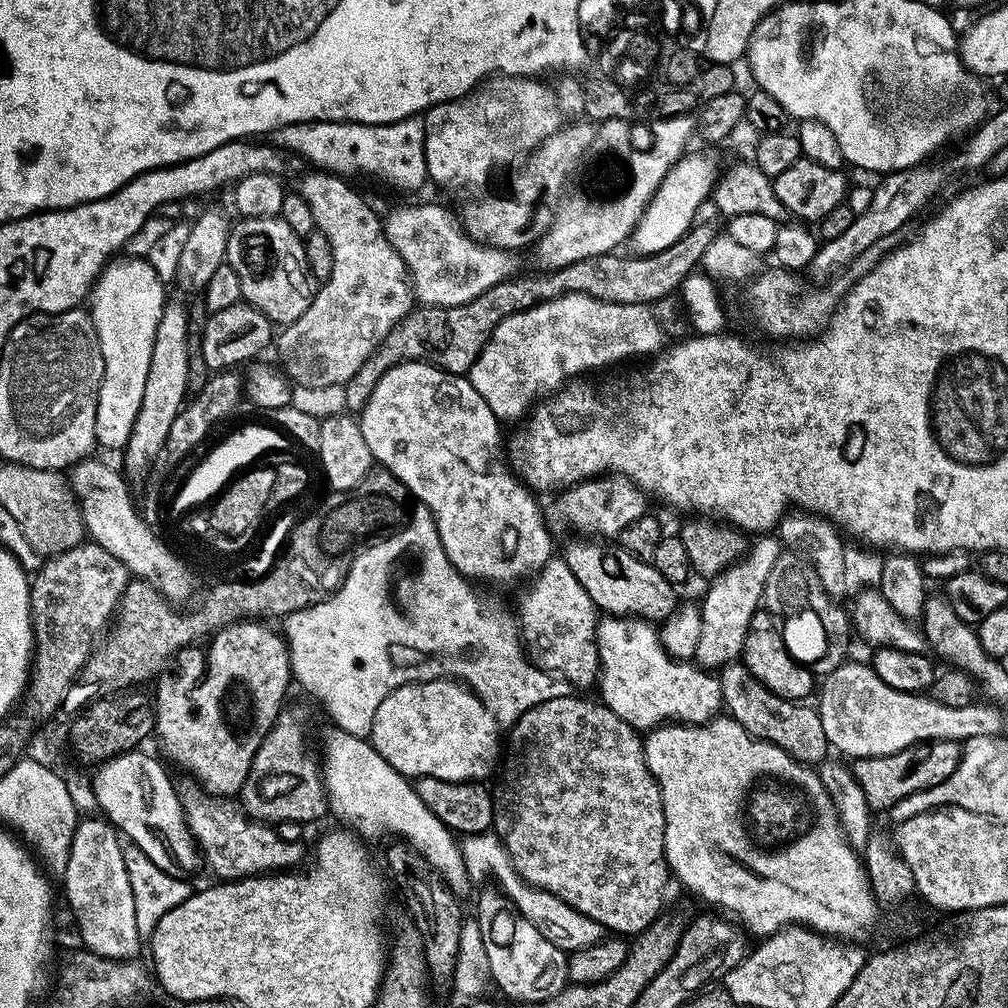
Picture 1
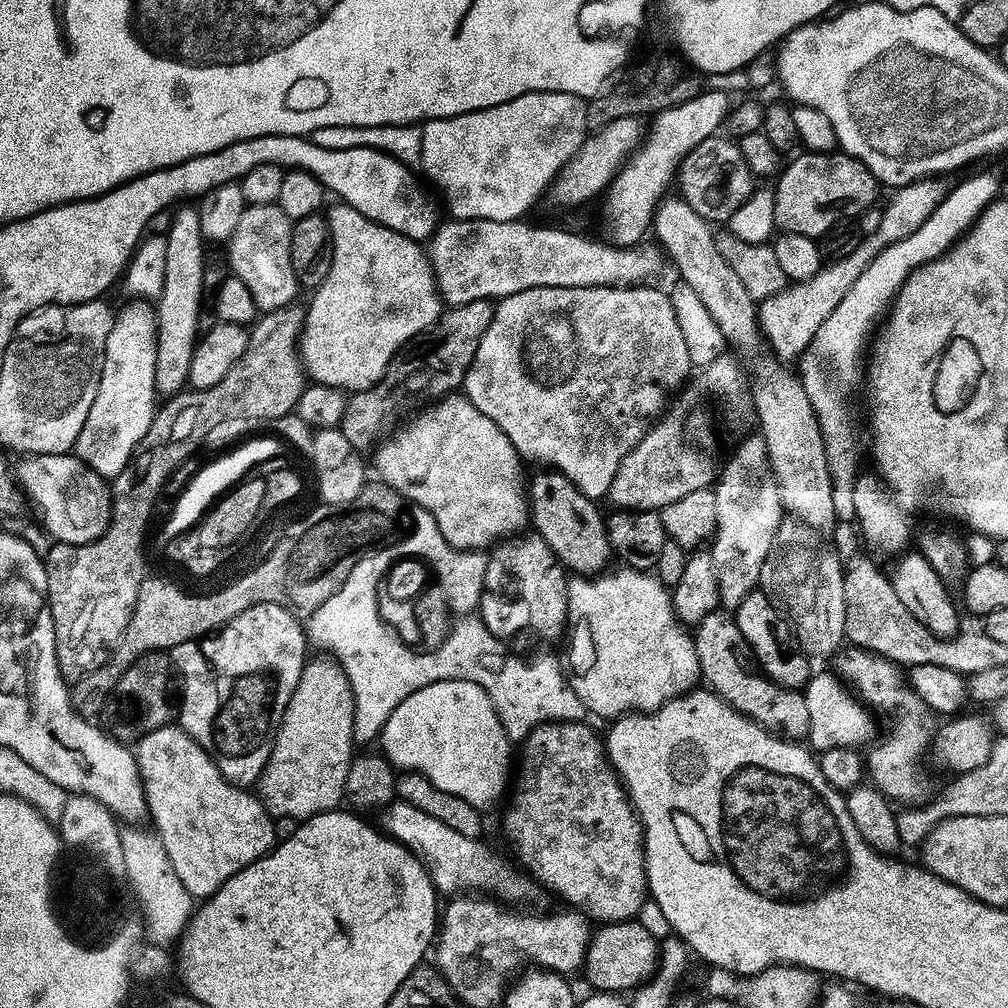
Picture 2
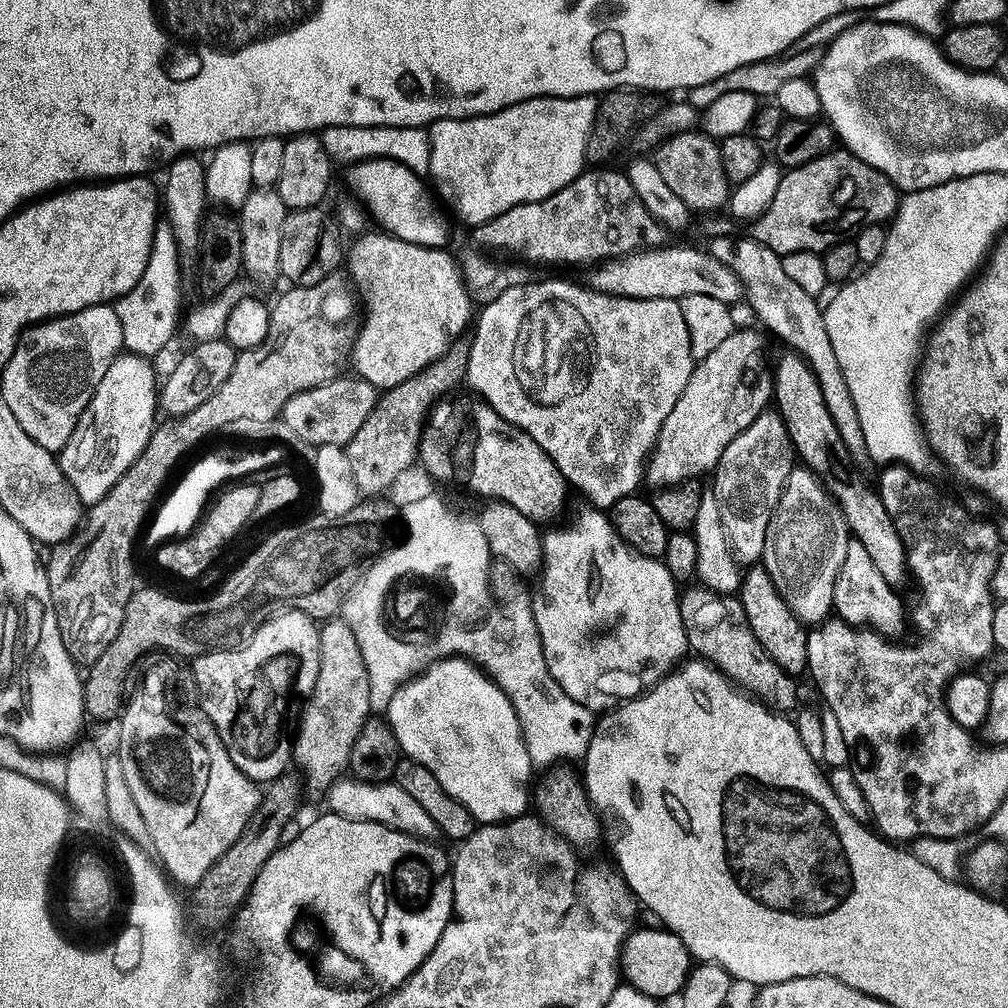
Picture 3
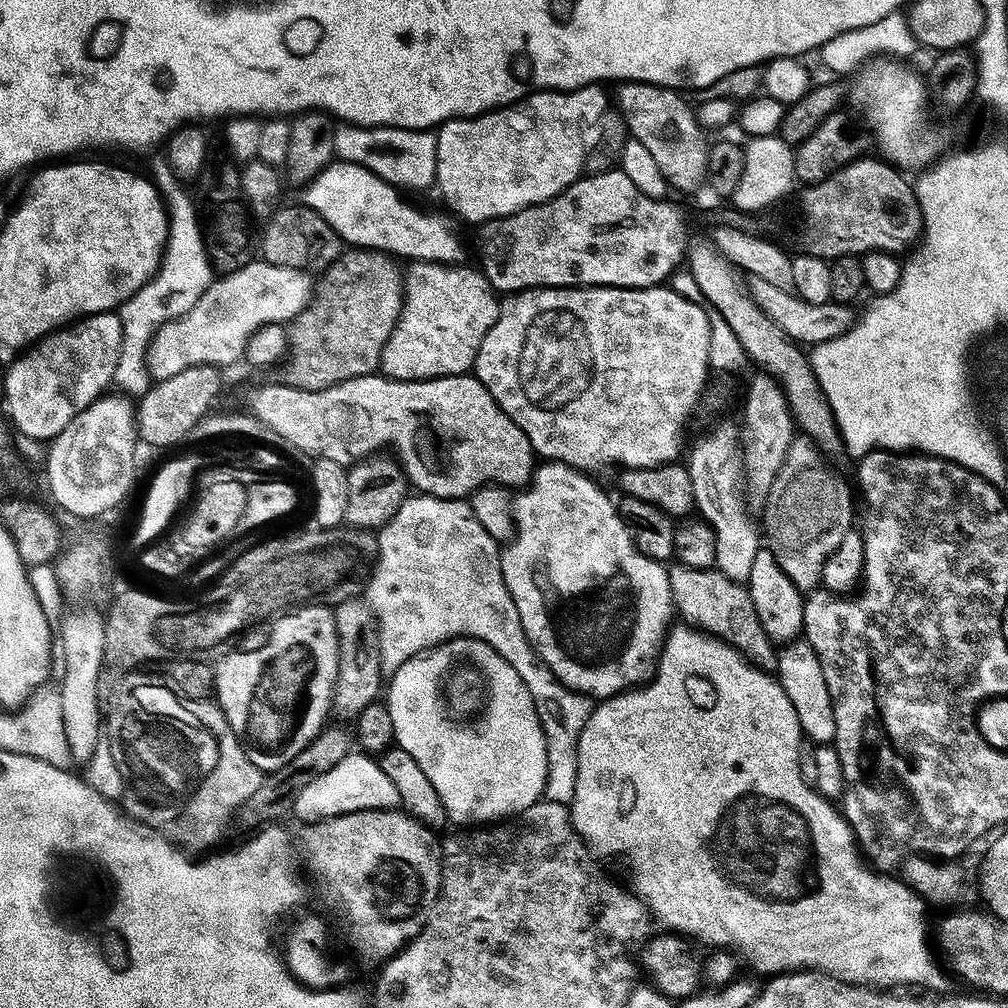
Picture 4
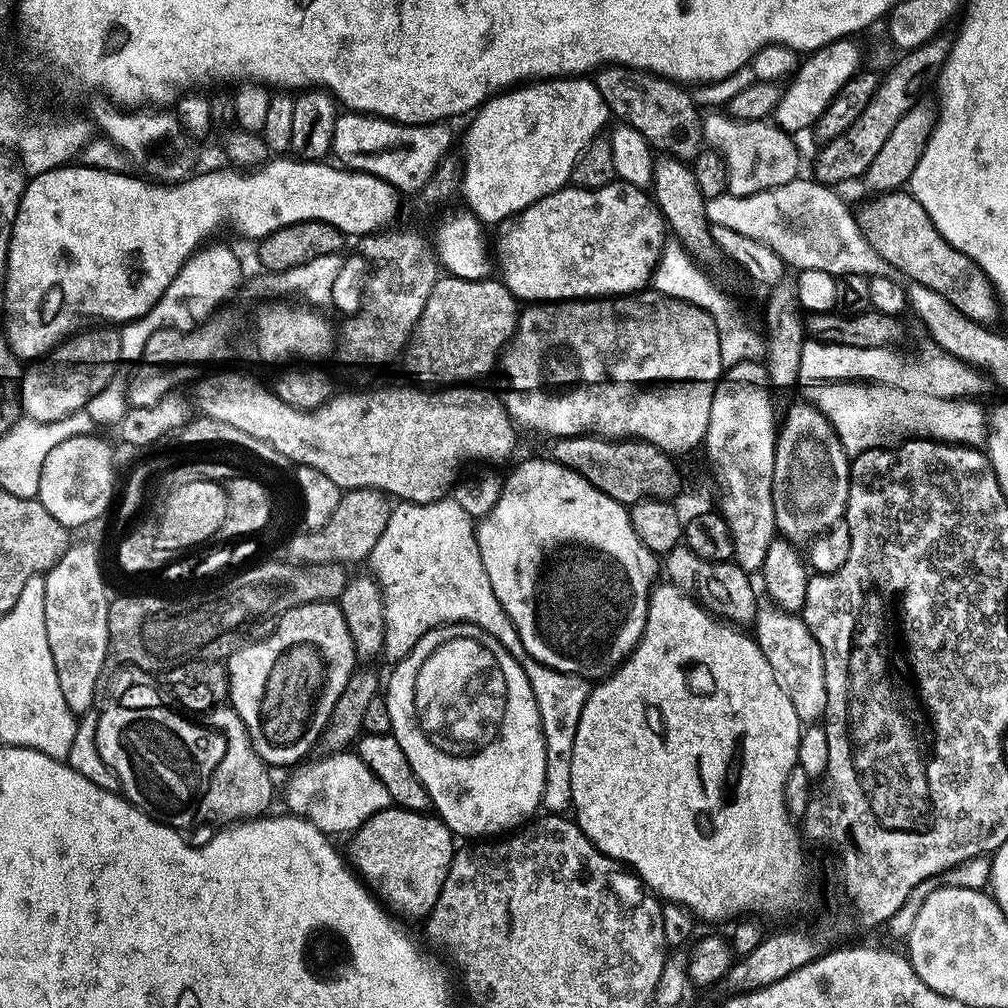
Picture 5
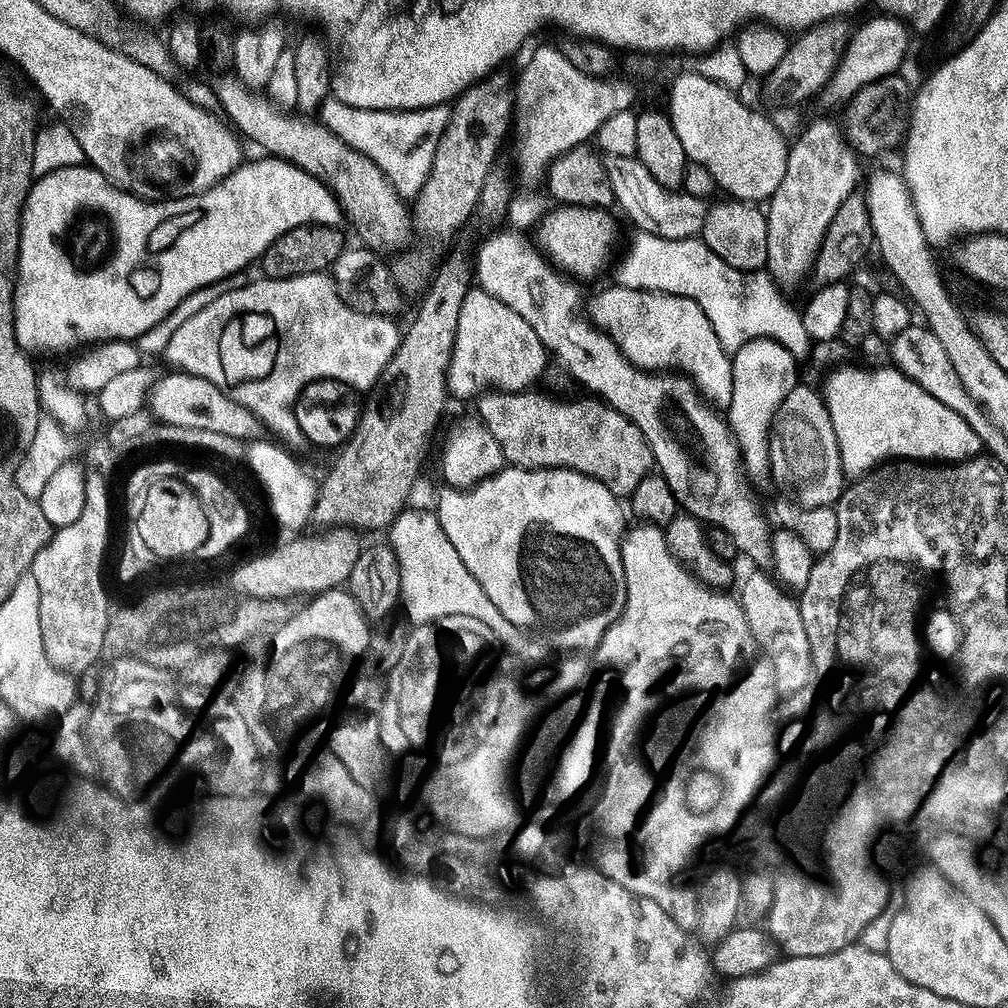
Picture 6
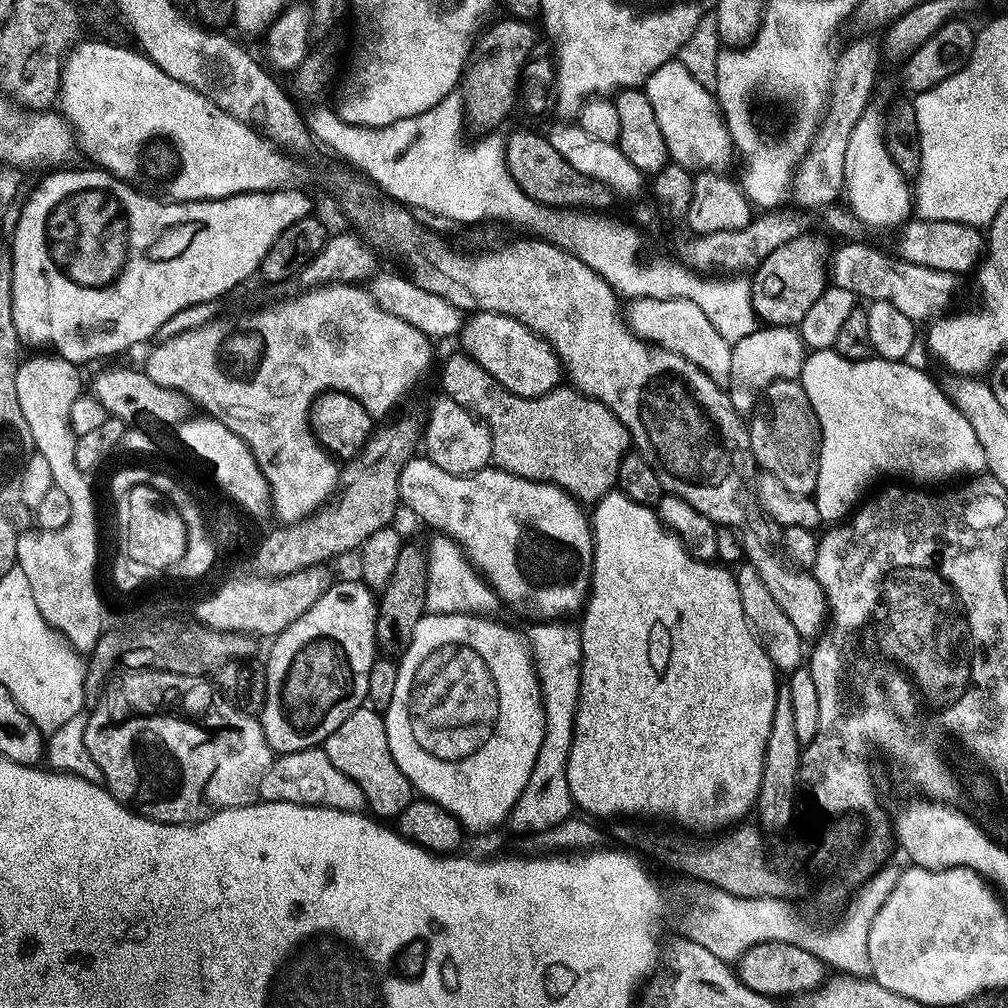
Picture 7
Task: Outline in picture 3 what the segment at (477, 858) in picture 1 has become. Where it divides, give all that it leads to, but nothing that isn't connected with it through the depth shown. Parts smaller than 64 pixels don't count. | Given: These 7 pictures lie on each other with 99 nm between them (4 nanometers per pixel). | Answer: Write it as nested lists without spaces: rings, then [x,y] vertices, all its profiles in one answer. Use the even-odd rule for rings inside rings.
[[[341,778],[328,789],[326,799],[328,799],[327,811],[337,816],[378,822],[387,828],[417,836],[419,840],[432,840],[437,835],[430,814],[426,814],[426,810],[422,810],[422,805],[411,794],[406,794],[406,790],[402,790],[402,786],[398,786],[395,782],[371,784],[368,781]]]

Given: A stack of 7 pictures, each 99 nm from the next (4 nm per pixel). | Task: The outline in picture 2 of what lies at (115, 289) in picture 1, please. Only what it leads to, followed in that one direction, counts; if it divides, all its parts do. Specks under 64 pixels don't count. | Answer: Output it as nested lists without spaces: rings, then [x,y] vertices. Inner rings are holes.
[[[134,300],[130,303],[132,304],[121,313],[119,311],[113,319],[110,334],[107,335],[106,354],[103,358],[102,378],[99,379],[98,393],[95,395],[90,413],[86,416],[82,432],[76,439],[74,449],[75,455],[81,461],[105,478],[115,478],[125,468],[155,416],[154,361],[157,357],[155,309],[144,300]]]

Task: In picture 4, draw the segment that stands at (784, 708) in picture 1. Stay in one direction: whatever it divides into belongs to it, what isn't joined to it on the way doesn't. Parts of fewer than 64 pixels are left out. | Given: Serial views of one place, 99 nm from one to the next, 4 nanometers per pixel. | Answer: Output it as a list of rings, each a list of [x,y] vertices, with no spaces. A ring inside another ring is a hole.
[[[673,563],[668,568],[668,577],[672,607],[675,615],[684,619],[681,621],[685,625],[715,636],[717,640],[722,640],[739,650],[757,668],[771,674],[775,673],[777,649],[766,630],[762,630],[758,614],[754,614],[754,602],[741,581],[732,580],[726,574],[717,572],[715,568],[694,570],[678,563]]]

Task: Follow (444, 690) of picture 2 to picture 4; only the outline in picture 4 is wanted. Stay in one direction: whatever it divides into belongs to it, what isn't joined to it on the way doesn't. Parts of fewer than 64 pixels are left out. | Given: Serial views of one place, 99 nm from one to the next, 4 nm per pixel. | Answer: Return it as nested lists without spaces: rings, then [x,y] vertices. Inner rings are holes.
[[[466,636],[466,644],[464,644],[464,642],[454,642],[453,640],[447,640],[447,642],[445,642],[445,645],[447,646],[447,648],[456,648],[456,652],[452,652],[452,654],[450,654],[450,652],[448,652],[448,654],[438,654],[438,648],[434,648],[431,649],[431,651],[434,653],[434,658],[432,658],[432,660],[426,659],[426,662],[424,662],[424,668],[422,668],[422,654],[421,654],[418,656],[411,656],[410,659],[406,661],[404,665],[399,668],[398,671],[391,673],[389,680],[392,681],[390,681],[389,684],[387,681],[386,684],[386,696],[388,692],[388,698],[386,698],[386,705],[390,712],[391,721],[393,722],[393,734],[395,736],[395,743],[402,750],[406,750],[406,754],[410,754],[410,758],[414,758],[414,762],[418,762],[418,766],[422,770],[422,774],[426,774],[426,778],[430,778],[430,782],[434,782],[434,790],[438,790],[438,798],[442,798],[442,802],[444,803],[444,808],[447,809],[453,821],[457,820],[457,822],[460,824],[476,824],[472,826],[488,826],[491,825],[493,822],[504,822],[507,821],[509,818],[519,817],[516,816],[519,814],[519,812],[520,815],[527,813],[528,809],[534,807],[536,805],[536,801],[544,796],[544,783],[546,782],[546,770],[548,769],[548,763],[546,762],[546,746],[548,745],[548,743],[546,742],[546,738],[544,737],[544,731],[542,730],[542,726],[540,725],[540,719],[538,718],[538,714],[536,713],[536,707],[534,706],[534,702],[530,698],[530,690],[526,690],[526,682],[522,682],[522,678],[518,678],[518,674],[516,673],[516,671],[514,671],[514,666],[510,666],[510,662],[506,662],[506,658],[502,658],[502,654],[498,654],[497,652],[495,652],[492,649],[492,647],[490,647],[490,645],[488,645],[486,642],[482,642],[481,640],[475,640],[473,644],[468,644],[468,636]],[[476,646],[482,646],[482,652],[480,652],[480,654],[482,654],[482,658],[480,658],[480,662],[478,662],[478,664],[480,664],[480,666],[482,666],[484,670],[490,670],[490,678],[492,678],[492,680],[490,680],[490,688],[492,688],[492,698],[490,698],[490,700],[476,700],[476,702],[480,702],[480,706],[472,706],[472,708],[476,708],[476,712],[478,712],[478,714],[476,714],[476,718],[472,718],[472,720],[470,720],[470,718],[468,718],[468,712],[470,712],[472,708],[466,708],[466,710],[462,710],[462,708],[456,708],[456,706],[452,704],[452,698],[450,698],[450,686],[454,686],[454,678],[450,678],[450,680],[446,682],[446,686],[444,686],[444,690],[446,690],[446,692],[444,692],[444,694],[446,694],[446,696],[444,696],[444,702],[442,702],[442,698],[438,698],[438,684],[436,684],[436,678],[440,678],[440,674],[442,674],[442,672],[444,672],[444,670],[448,668],[448,664],[450,664],[450,662],[454,660],[454,654],[468,654],[468,652],[472,652],[472,654],[468,654],[468,656],[470,656],[470,658],[474,658],[474,652],[476,652]],[[468,720],[470,720],[470,724],[468,724],[468,726],[474,726],[474,732],[472,732],[472,740],[468,738],[464,746],[458,746],[458,742],[452,742],[452,740],[456,740],[456,736],[452,738],[452,734],[448,734],[448,740],[450,740],[450,744],[448,744],[448,746],[442,746],[442,734],[444,734],[444,732],[442,732],[442,722],[454,722],[454,726],[458,726],[458,732],[456,732],[456,734],[458,734],[458,738],[460,738],[460,736],[462,736],[462,732],[466,732],[466,728],[468,728],[468,726],[466,726],[466,722],[468,722]],[[408,726],[412,728],[412,732],[414,732],[414,734],[418,734],[418,730],[420,730],[420,738],[418,738],[418,736],[412,736],[412,738],[408,738]]]

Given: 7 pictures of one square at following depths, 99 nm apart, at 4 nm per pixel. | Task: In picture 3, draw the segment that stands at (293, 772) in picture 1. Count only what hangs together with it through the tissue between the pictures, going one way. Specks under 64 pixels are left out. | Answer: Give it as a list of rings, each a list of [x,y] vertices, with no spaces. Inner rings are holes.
[[[329,618],[319,625],[320,629],[320,665],[318,666],[318,682],[314,682],[314,690],[304,701],[304,711],[300,713],[300,723],[294,733],[292,741],[292,758],[299,775],[302,777],[302,783],[309,793],[320,792],[327,793],[328,789],[341,779],[349,771],[350,754],[354,747],[354,742],[358,739],[359,731],[363,724],[370,717],[372,707],[370,706],[370,674],[366,674],[366,662],[362,658],[362,650],[358,650],[358,638],[354,638],[354,630],[342,618]]]

